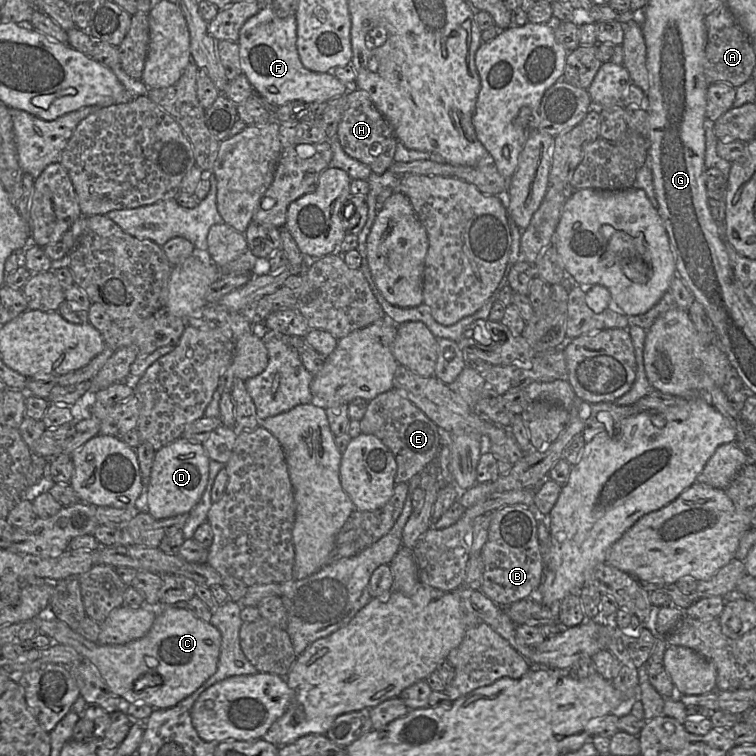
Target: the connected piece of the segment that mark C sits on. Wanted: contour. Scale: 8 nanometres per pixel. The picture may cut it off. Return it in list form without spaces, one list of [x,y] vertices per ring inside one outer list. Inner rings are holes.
[[[165,606],[163,612],[156,616],[150,630],[142,638],[122,645],[100,645],[87,640],[72,630],[66,623],[58,619],[32,619],[36,622],[39,633],[48,636],[53,643],[70,646],[83,658],[88,660],[98,671],[103,681],[112,693],[119,696],[124,704],[145,703],[154,709],[169,709],[194,693],[217,670],[221,646],[221,633],[212,624],[196,617],[188,609],[179,609],[174,606]],[[145,674],[157,674],[162,682],[159,685],[148,687],[140,691],[134,690],[134,682]]]

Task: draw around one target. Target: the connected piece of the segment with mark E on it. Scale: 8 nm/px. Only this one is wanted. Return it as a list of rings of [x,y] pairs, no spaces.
[[[395,388],[368,402],[360,427],[361,433],[376,436],[394,455],[397,464],[395,485],[408,483],[414,475],[424,471],[440,450],[438,426]]]

